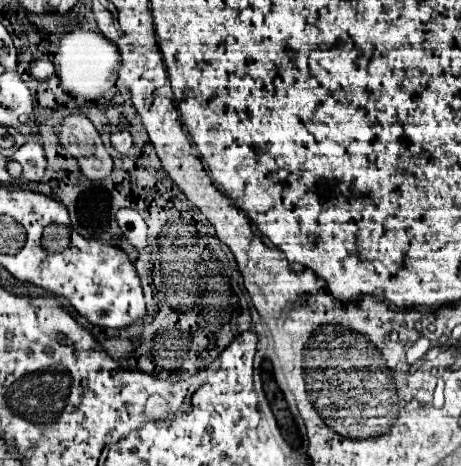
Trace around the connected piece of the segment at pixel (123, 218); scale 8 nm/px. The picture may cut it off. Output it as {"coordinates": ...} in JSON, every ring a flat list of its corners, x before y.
{"coordinates":[[122,208,122,210,118,210,116,220,118,220,118,226,122,228,124,238,138,252,144,252,148,246,148,226,146,226,144,218,140,216,140,212,134,208]]}

